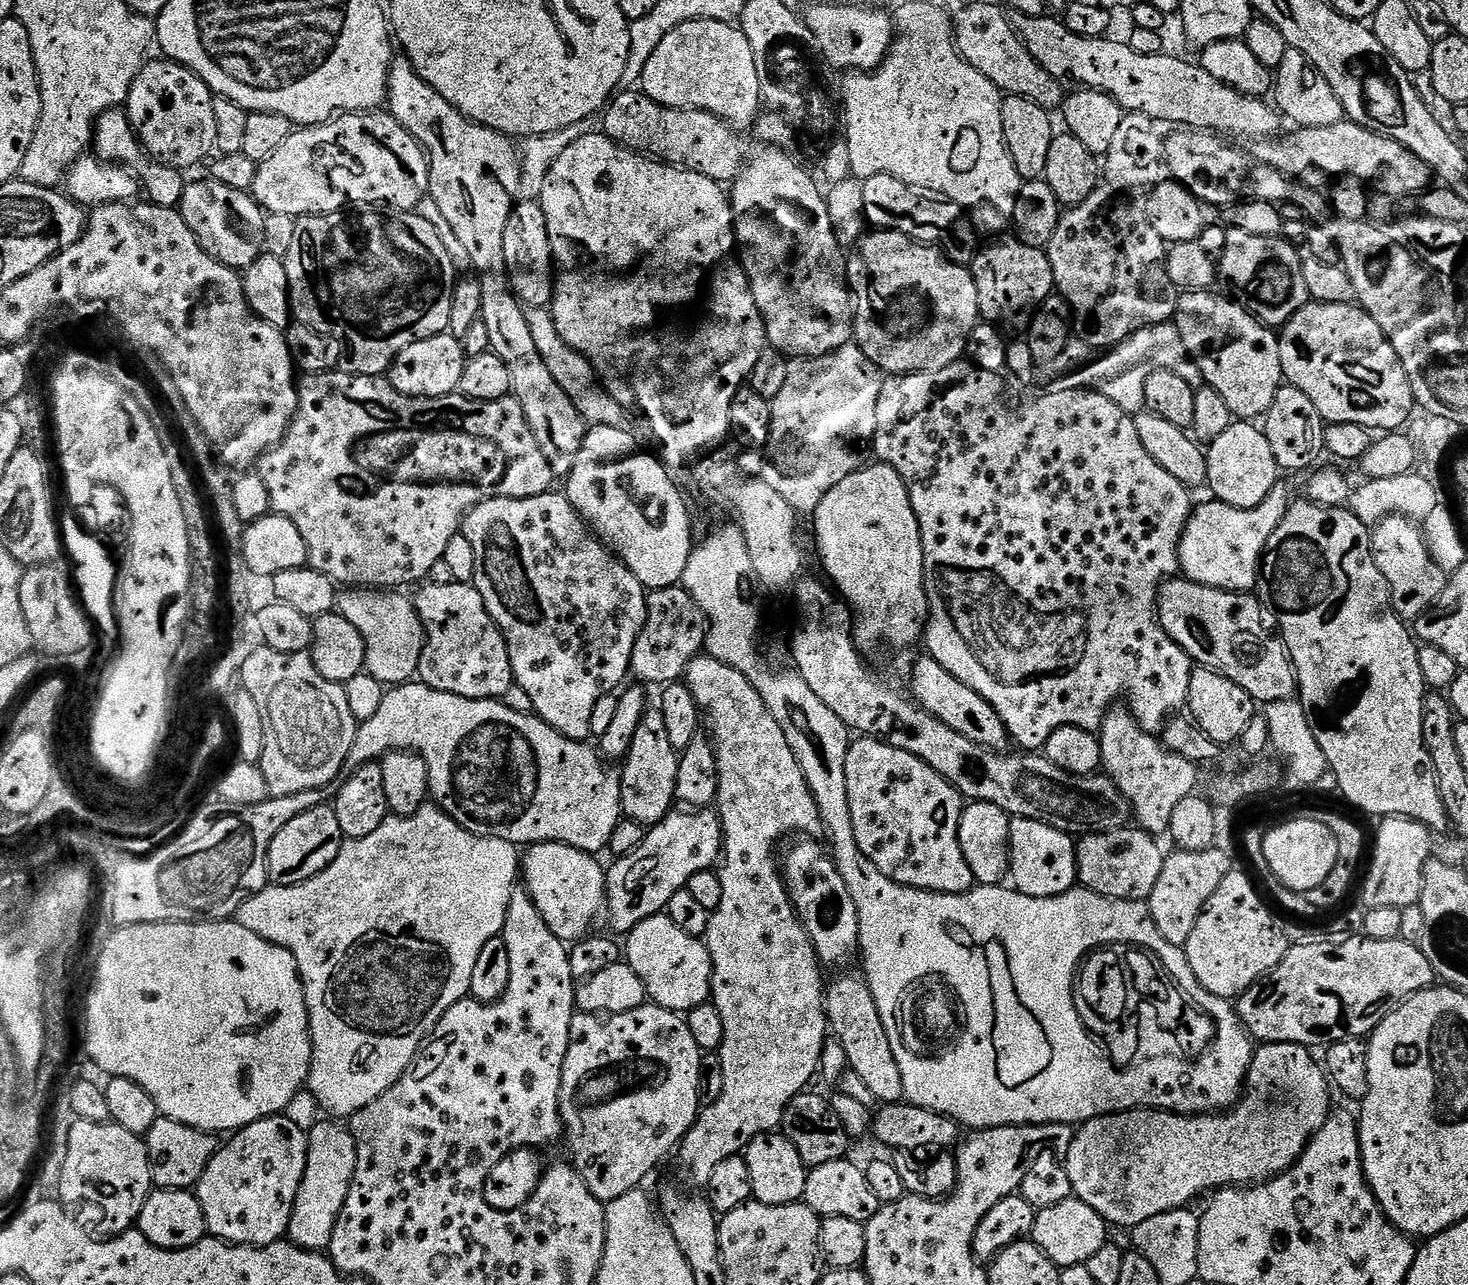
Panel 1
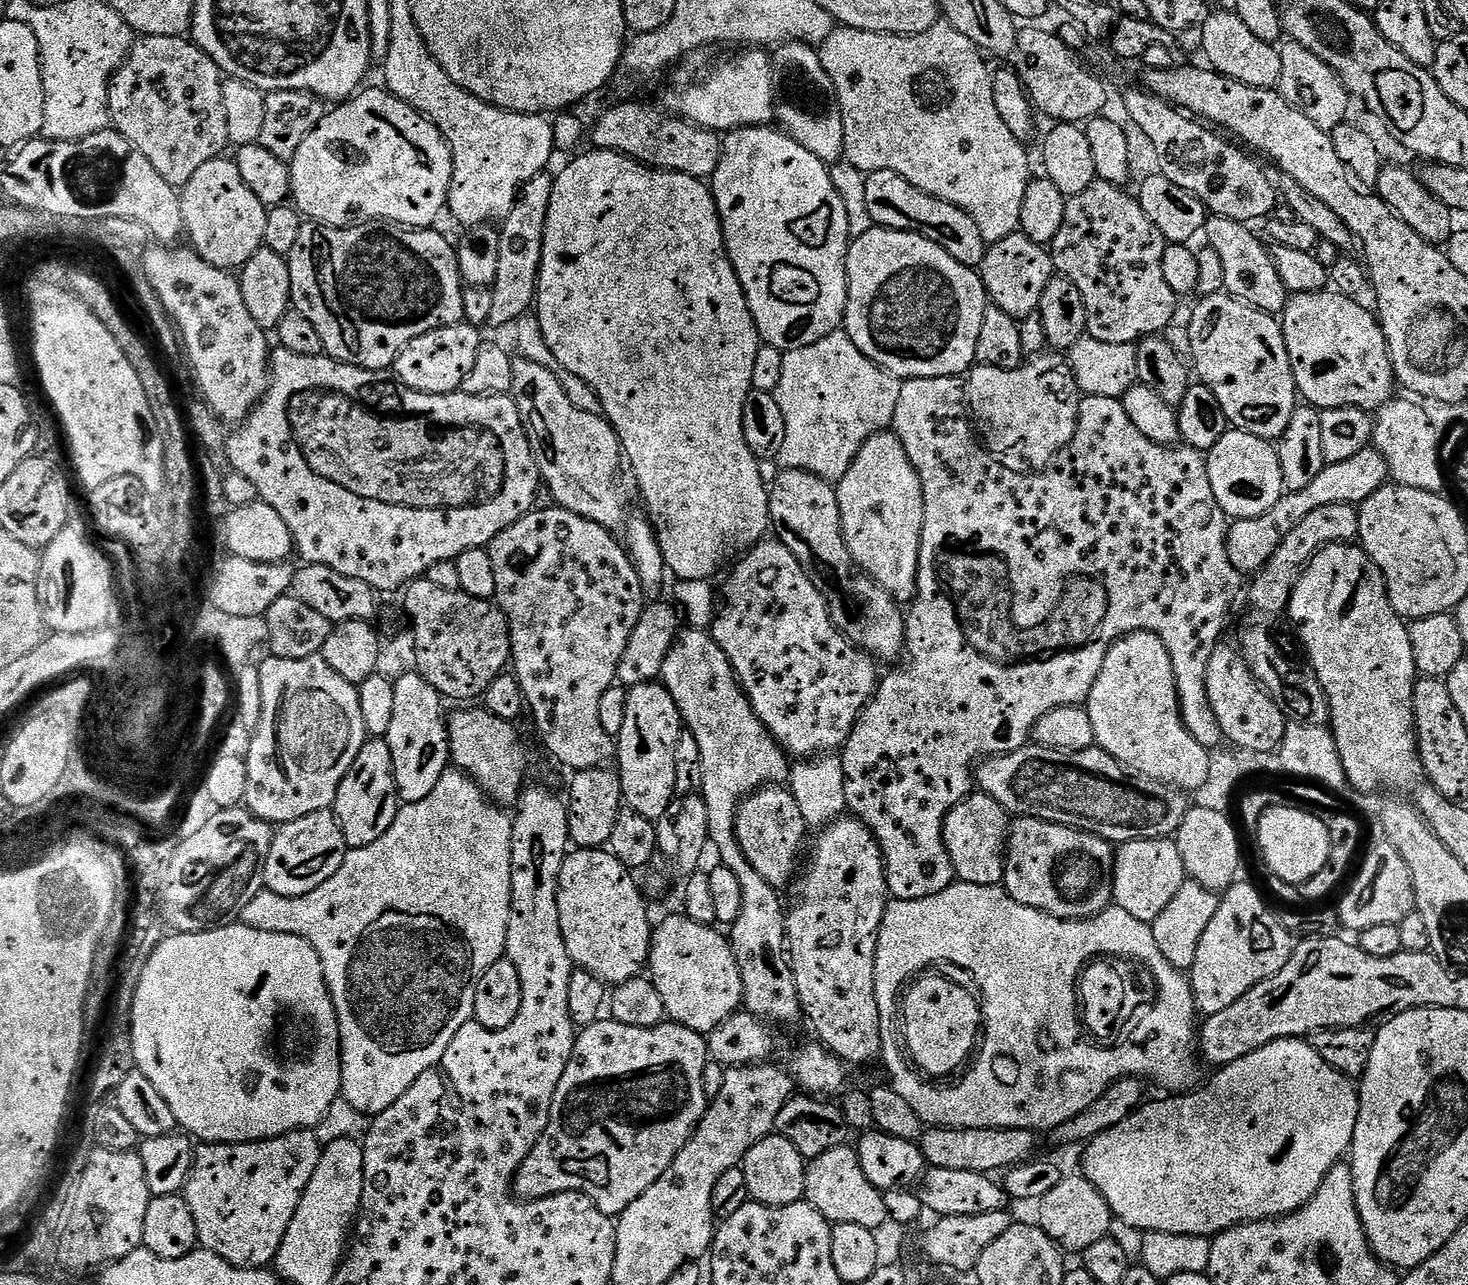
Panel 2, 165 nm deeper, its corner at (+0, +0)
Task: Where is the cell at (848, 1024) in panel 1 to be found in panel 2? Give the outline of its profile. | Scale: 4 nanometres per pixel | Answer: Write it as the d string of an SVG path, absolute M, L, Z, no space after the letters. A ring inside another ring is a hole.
M841 818L828 825L819 833L816 840L816 849L812 852L812 861L803 869L800 880L800 897L793 908L789 907L787 917L787 949L786 956L790 961L790 974L798 986L798 998L803 1015L808 1016L812 1028L817 1032L819 1043L823 1044L832 1055L844 1061L845 1065L868 1064L871 1060L879 1061L882 1056L882 1030L880 1029L880 1015L878 1014L878 998L874 998L874 966L876 965L876 947L878 946L878 934L880 927L886 922L884 911L890 905L888 894L888 879L884 873L884 855L880 849L880 843L876 841L875 834L870 831L861 820L855 818Z

